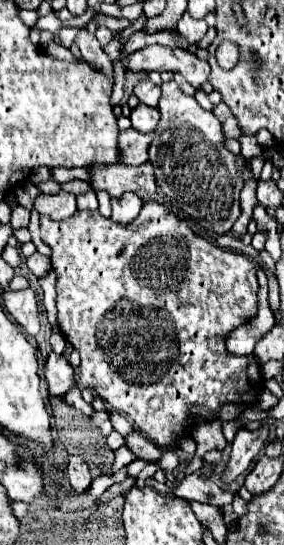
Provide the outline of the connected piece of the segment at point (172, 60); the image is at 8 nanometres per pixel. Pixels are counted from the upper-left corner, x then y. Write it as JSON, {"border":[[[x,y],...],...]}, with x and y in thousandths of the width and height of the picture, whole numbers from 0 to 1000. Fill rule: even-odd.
{"border":[[[518,83],[440,105],[440,138],[532,130],[630,130],[665,156],[701,163],[736,141],[736,116],[630,86]]]}

